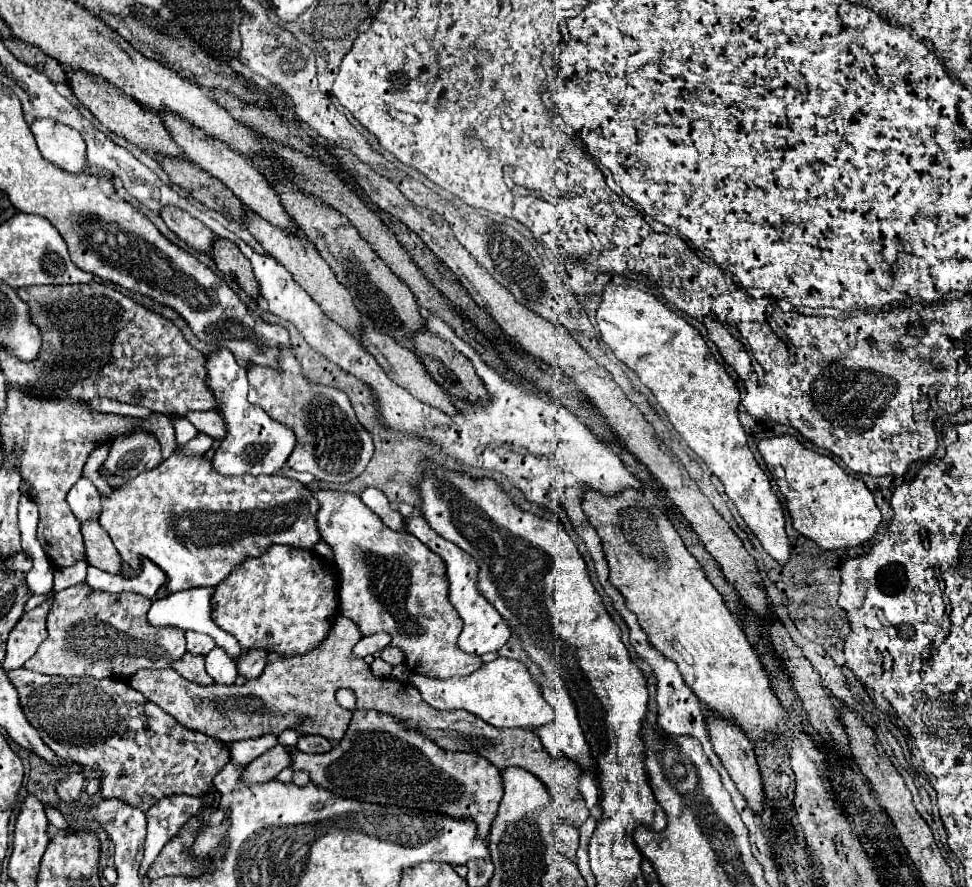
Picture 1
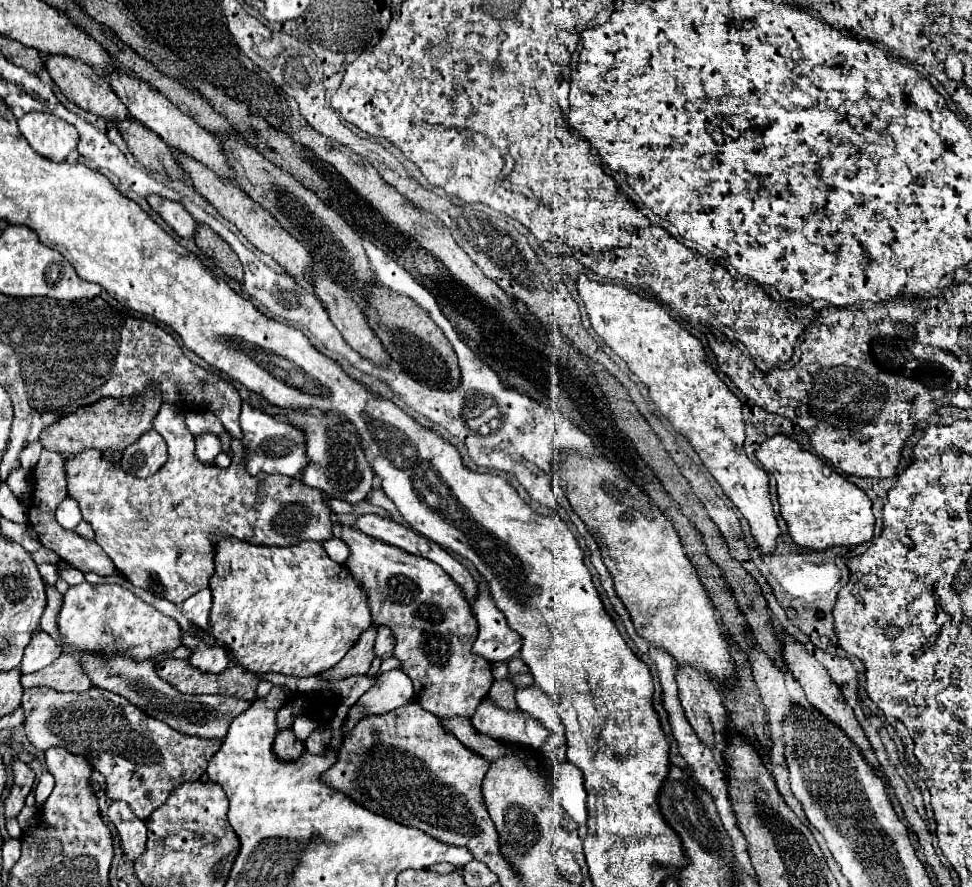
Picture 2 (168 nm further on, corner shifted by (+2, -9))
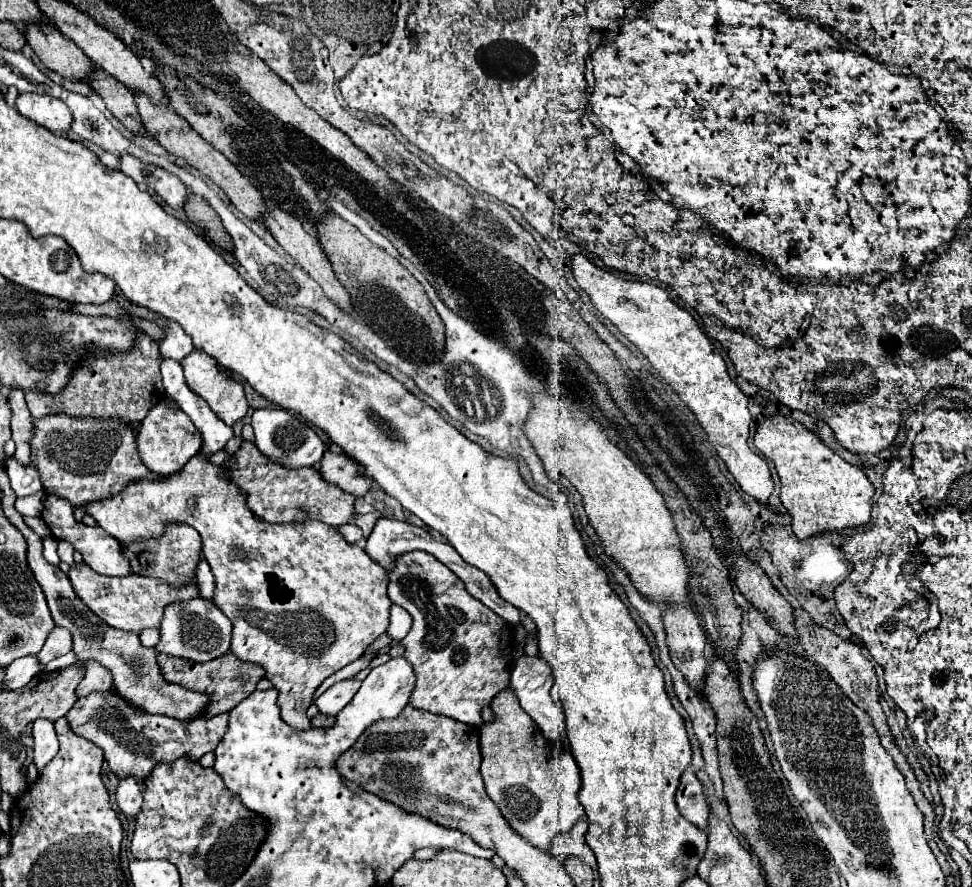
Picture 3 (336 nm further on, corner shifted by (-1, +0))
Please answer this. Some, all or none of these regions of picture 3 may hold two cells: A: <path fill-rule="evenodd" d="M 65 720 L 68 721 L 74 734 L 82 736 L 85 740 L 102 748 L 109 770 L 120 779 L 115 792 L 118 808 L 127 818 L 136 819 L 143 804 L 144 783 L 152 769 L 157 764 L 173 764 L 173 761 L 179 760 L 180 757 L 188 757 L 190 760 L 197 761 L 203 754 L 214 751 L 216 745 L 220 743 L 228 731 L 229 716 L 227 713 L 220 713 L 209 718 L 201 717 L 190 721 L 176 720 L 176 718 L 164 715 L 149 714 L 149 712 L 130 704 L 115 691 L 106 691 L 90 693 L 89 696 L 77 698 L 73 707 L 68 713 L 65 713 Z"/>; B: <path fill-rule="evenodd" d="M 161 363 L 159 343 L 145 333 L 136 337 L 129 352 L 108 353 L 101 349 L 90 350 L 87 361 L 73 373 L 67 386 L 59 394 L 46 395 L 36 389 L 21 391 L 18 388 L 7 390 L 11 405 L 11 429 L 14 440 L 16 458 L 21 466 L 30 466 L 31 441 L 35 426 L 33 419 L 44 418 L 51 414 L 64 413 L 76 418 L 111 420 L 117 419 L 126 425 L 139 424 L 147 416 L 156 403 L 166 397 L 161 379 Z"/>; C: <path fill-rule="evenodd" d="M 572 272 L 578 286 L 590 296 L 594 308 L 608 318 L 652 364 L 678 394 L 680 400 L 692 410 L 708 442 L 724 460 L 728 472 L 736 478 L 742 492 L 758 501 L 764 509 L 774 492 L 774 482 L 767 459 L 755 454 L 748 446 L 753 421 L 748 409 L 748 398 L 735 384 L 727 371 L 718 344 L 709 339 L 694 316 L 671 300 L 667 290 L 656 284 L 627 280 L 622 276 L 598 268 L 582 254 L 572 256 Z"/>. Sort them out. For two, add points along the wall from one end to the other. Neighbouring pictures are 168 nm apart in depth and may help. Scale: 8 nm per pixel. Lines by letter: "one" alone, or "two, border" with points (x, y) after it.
A: two, border (120, 779), (125, 776), (131, 776), (143, 784)
B: two, border (25, 391), (26, 407), (33, 418)
C: one

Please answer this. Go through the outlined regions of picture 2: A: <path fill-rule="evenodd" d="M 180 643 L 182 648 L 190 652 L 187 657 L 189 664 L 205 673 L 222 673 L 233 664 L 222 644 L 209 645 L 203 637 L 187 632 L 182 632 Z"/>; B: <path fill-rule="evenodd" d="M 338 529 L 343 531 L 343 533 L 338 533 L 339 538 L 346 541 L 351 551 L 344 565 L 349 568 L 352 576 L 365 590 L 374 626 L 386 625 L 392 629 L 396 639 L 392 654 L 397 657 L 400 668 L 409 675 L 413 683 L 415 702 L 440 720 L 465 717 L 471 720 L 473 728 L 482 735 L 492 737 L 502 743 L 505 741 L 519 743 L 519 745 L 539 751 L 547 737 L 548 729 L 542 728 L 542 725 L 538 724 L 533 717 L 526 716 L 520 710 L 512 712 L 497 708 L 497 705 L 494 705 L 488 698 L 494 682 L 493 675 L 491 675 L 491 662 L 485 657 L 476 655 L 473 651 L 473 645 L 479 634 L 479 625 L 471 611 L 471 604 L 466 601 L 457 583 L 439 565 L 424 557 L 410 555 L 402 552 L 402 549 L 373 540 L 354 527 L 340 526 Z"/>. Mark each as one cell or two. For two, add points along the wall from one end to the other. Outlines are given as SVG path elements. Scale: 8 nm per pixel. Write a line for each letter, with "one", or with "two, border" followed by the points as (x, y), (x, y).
A: one
B: two, border (487, 698), (476, 707), (472, 717), (469, 719)

